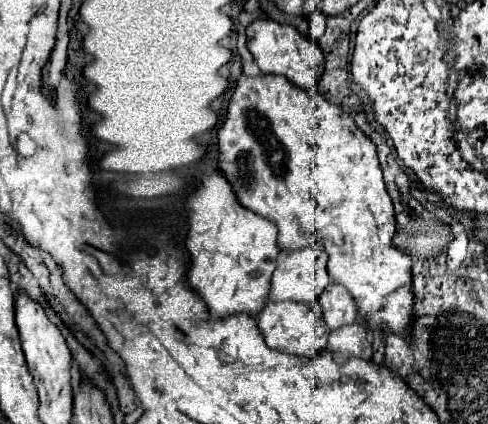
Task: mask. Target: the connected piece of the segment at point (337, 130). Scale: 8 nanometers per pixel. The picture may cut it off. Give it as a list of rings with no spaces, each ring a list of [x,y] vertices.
[[[270,20],[250,24],[246,34],[246,46],[262,74],[252,78],[242,74],[238,78],[238,86],[228,106],[226,122],[218,132],[218,164],[228,184],[232,186],[238,204],[276,224],[280,250],[300,250],[320,238],[328,254],[330,280],[344,286],[352,294],[358,304],[362,324],[390,330],[398,336],[404,336],[408,342],[414,342],[412,256],[392,244],[396,234],[396,214],[392,198],[388,196],[386,184],[382,180],[376,146],[368,136],[364,136],[362,130],[358,130],[348,112],[336,104],[330,104],[320,94],[310,98],[308,92],[304,92],[316,86],[324,72],[324,56],[316,42],[300,36],[292,26],[282,26]]]

